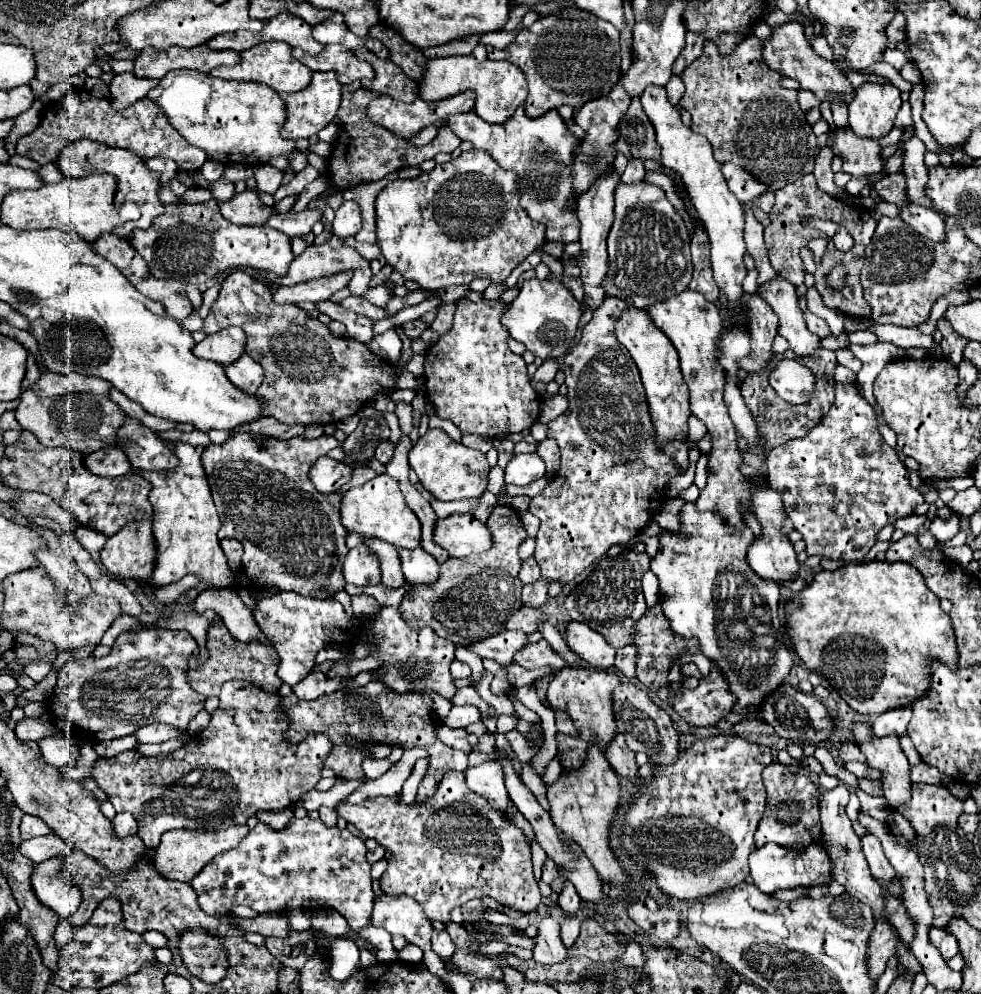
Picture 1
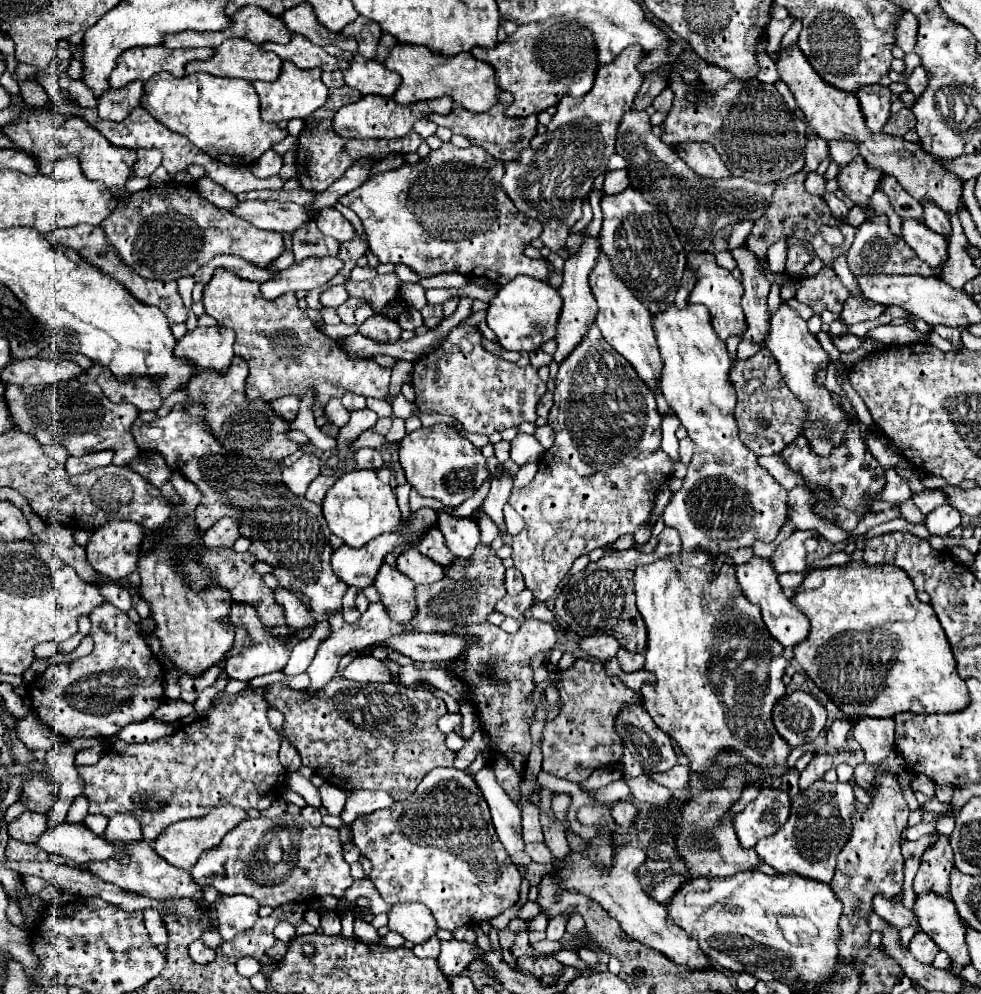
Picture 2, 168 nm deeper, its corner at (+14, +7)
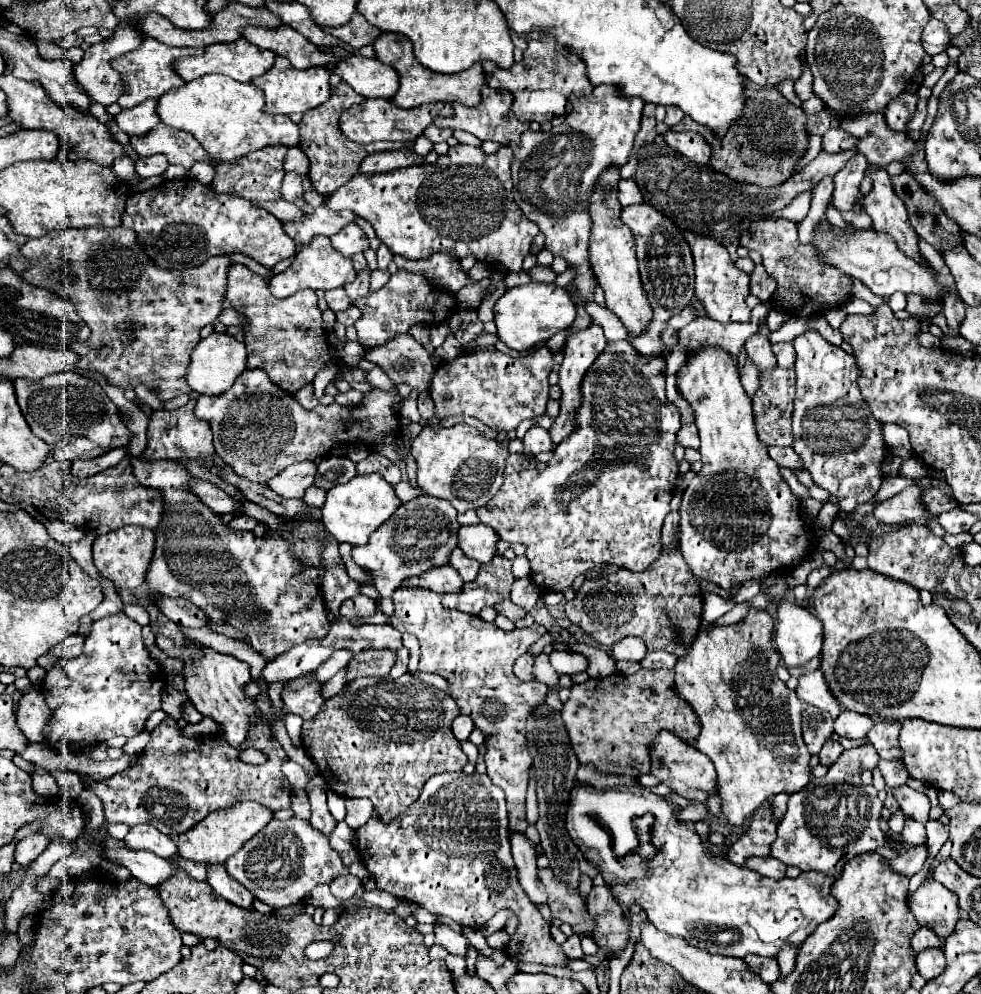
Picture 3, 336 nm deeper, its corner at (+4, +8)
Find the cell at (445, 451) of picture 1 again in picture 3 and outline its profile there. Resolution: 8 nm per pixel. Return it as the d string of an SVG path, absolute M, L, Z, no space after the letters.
M458 423L454 427L426 425L422 433L412 439L412 455L418 463L418 487L426 495L450 501L458 513L466 513L484 507L498 493L510 451L500 441L486 439L478 429Z

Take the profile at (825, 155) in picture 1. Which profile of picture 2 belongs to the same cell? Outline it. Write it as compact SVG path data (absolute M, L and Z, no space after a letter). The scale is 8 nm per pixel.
M824 138L808 140L806 142L806 170L814 172L824 158L828 158L828 142Z

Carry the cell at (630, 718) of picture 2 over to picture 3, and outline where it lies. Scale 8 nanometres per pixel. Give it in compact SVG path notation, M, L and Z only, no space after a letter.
M670 731L658 733L658 739L654 741L654 745L650 749L650 757L652 757L652 775L658 777L664 785L672 787L676 793L688 791L686 799L704 803L710 795L716 793L718 779L716 779L716 771L714 771L714 765L710 763L710 759L706 759L706 755L702 755L692 745L686 745L678 737L670 735Z

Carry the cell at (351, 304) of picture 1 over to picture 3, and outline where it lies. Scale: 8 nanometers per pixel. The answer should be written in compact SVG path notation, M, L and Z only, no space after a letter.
M340 287L340 289L330 289L330 291L326 291L326 301L328 301L328 307L334 311L334 313L338 313L338 311L344 311L344 309L348 309L350 307L350 299L348 299L348 295L346 295L346 291Z

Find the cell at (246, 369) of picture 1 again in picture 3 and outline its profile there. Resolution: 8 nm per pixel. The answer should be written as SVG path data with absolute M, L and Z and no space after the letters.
M246 369L230 387L230 391L218 395L218 397L208 397L200 395L196 401L196 411L194 415L198 419L204 419L210 423L212 433L214 433L214 445L216 453L224 459L226 465L230 465L240 477L246 477L254 483L266 483L270 477L278 475L284 471L288 465L300 463L300 461L316 461L318 457L326 457L332 447L340 445L350 445L350 443L362 443L370 447L370 451L384 455L390 461L400 461L398 453L398 439L400 439L400 417L394 415L394 405L400 401L398 391L382 391L374 387L372 391L364 393L364 399L354 405L354 407L344 407L338 403L332 403L328 407L314 407L314 411L306 411L294 395L282 391L280 387L274 387L270 383L268 375L260 369Z

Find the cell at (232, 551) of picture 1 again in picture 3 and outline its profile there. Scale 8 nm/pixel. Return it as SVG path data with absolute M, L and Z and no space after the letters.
M240 515L240 517L234 517L230 523L228 523L228 527L232 527L232 529L236 529L236 531L252 531L254 527L256 527L256 519L252 519L252 517L248 517L248 515Z

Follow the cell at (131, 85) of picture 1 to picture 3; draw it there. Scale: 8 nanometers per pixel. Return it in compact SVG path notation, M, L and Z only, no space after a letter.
M148 99L146 103L132 107L132 109L124 109L120 111L120 115L114 117L116 125L126 133L126 135L146 135L148 131L152 131L158 123L160 117L156 113L156 99Z

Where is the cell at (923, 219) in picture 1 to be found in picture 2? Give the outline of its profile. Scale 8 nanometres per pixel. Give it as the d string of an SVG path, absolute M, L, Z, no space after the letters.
M902 220L902 238L930 266L938 266L948 258L948 240L918 220Z

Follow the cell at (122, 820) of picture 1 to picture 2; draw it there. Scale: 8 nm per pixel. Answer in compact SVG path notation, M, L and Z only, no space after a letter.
M112 816L108 822L108 828L104 832L106 840L118 840L118 842L134 842L142 840L140 824L132 816Z

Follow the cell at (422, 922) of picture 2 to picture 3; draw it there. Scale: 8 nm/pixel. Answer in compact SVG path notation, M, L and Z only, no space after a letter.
M438 925L438 927L434 929L434 933L436 933L436 943L442 945L448 953L460 955L460 957L466 955L466 951L468 951L468 941L466 941L466 937L464 937L460 931L450 929L448 925Z

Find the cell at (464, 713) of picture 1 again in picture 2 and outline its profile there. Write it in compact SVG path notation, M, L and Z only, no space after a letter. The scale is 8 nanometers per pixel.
M448 712L448 714L444 714L444 716L438 720L438 728L440 728L444 734L448 734L448 732L456 730L456 726L460 726L460 722L462 722L462 716L460 716L458 712L456 712L456 714Z

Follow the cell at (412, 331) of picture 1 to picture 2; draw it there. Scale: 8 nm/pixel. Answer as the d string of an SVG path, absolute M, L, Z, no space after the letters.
M372 314L370 318L366 318L360 326L358 326L358 332L368 336L368 338L374 338L374 340L384 340L384 342L394 342L400 338L400 324L396 320L390 320L390 318L384 318L380 314Z

